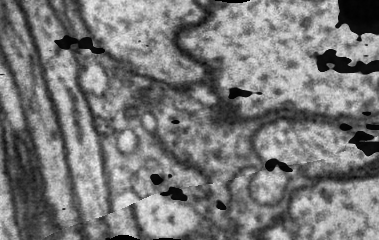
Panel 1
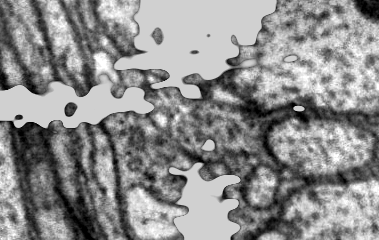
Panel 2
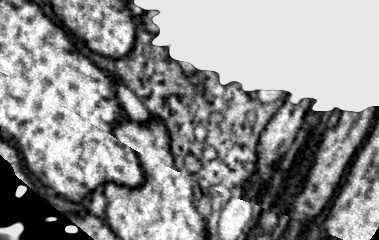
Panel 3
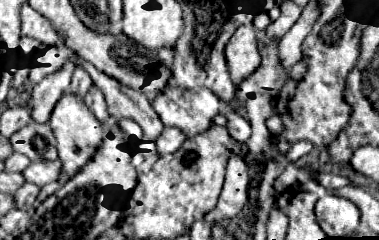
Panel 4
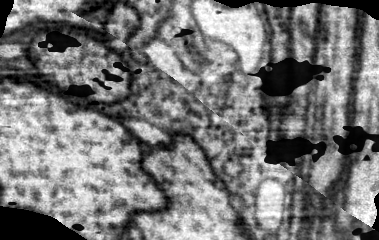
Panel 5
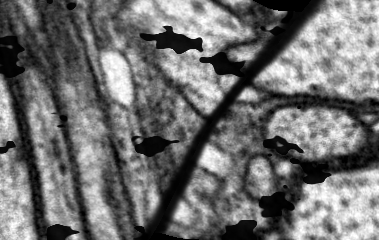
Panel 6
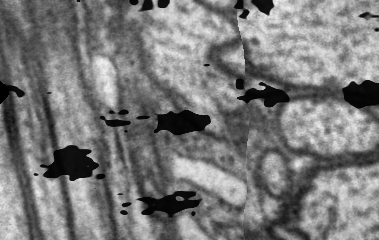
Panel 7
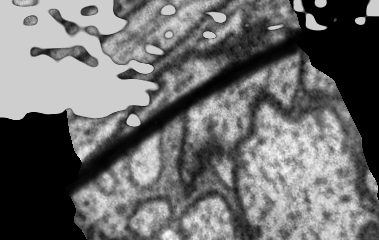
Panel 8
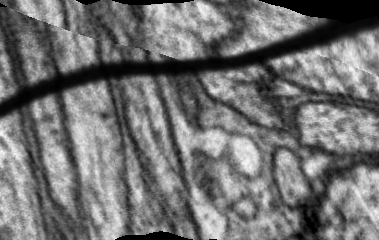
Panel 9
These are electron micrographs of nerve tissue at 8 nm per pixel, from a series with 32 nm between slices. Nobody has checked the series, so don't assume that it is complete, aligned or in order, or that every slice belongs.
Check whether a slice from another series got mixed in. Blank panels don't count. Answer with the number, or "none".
4

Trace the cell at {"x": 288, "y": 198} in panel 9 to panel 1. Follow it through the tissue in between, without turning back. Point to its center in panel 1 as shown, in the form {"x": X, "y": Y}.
{"x": 268, "y": 187}

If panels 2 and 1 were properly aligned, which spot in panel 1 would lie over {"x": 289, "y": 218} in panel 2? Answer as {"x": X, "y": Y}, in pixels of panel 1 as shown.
{"x": 300, "y": 215}

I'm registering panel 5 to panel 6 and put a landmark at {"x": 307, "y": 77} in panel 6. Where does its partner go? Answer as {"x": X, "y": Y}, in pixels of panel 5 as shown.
{"x": 70, "y": 122}

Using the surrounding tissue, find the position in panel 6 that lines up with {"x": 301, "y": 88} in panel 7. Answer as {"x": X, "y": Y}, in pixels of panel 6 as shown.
{"x": 291, "y": 96}

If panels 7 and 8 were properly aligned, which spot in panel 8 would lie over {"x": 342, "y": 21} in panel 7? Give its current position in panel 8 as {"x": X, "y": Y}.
{"x": 316, "y": 215}

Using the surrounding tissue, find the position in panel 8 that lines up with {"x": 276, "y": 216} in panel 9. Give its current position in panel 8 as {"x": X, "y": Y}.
{"x": 113, "y": 214}

